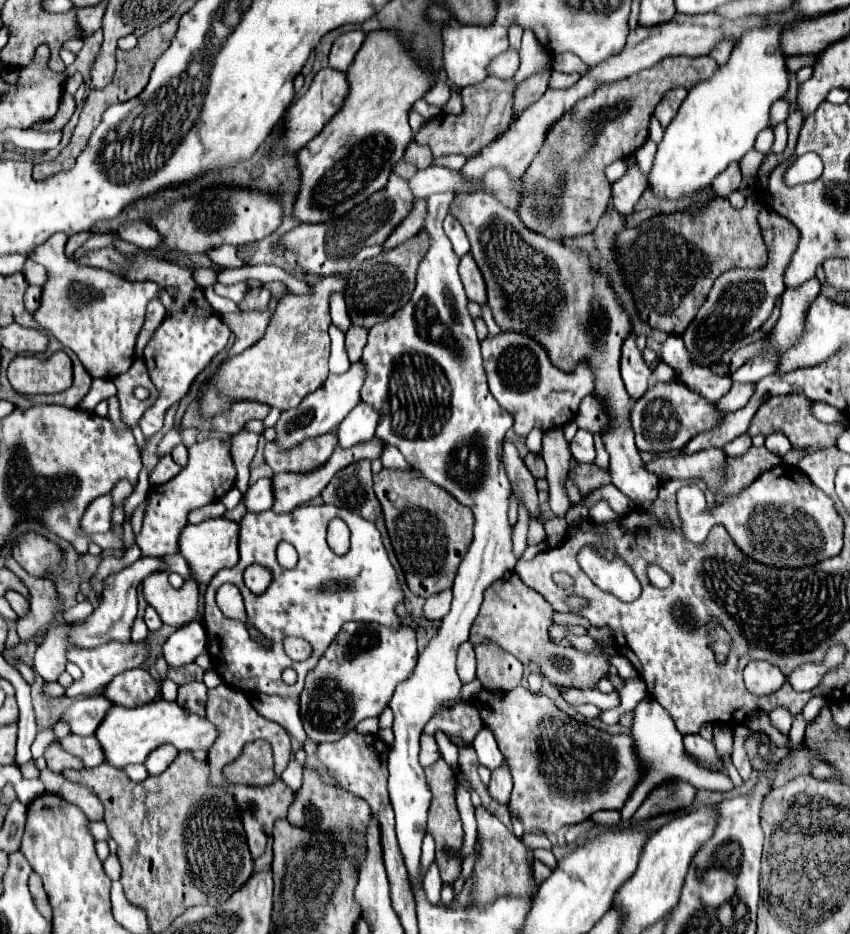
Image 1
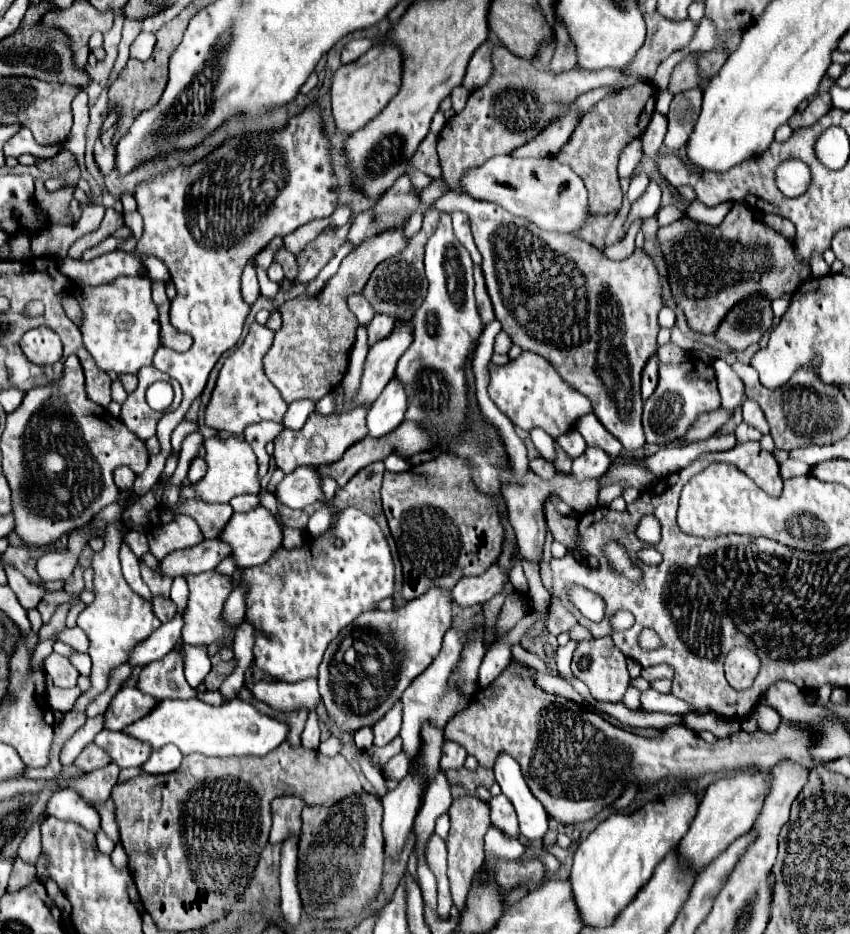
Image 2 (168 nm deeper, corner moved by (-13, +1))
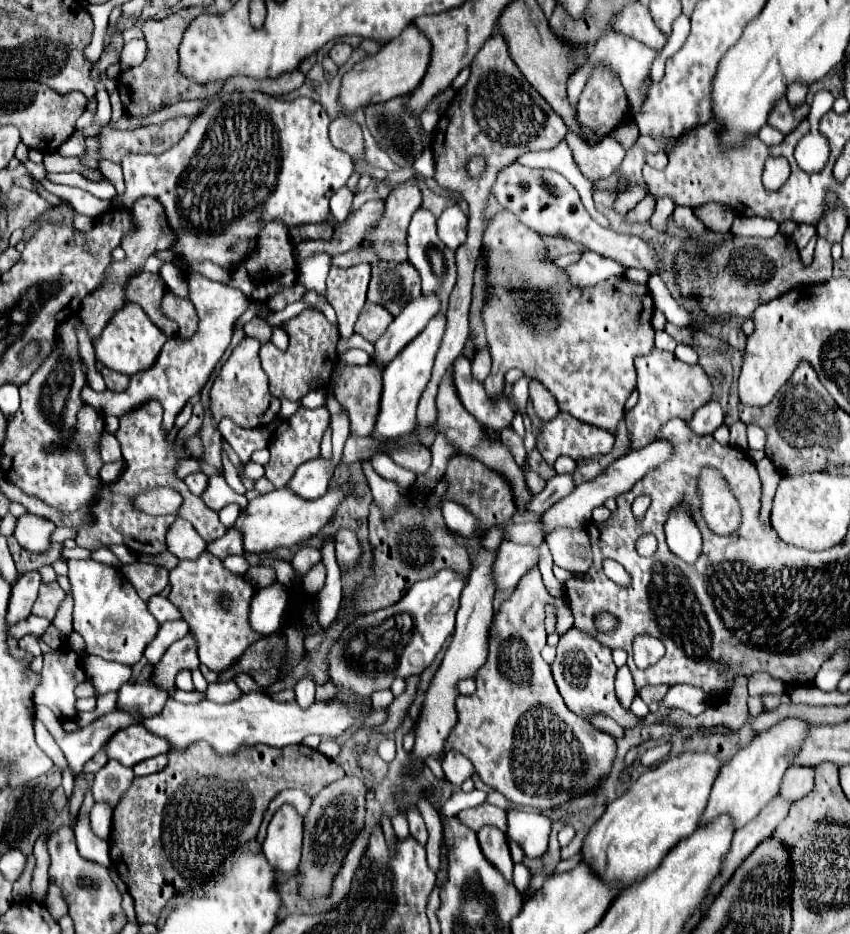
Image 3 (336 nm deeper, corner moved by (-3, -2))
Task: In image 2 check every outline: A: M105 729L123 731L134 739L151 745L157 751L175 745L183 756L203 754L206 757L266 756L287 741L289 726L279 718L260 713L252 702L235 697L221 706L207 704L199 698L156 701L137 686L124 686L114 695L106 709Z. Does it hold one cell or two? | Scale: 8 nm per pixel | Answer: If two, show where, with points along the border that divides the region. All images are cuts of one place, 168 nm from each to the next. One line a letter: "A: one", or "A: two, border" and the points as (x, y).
A: two, border (158, 701), (149, 712), (128, 724), (122, 730)

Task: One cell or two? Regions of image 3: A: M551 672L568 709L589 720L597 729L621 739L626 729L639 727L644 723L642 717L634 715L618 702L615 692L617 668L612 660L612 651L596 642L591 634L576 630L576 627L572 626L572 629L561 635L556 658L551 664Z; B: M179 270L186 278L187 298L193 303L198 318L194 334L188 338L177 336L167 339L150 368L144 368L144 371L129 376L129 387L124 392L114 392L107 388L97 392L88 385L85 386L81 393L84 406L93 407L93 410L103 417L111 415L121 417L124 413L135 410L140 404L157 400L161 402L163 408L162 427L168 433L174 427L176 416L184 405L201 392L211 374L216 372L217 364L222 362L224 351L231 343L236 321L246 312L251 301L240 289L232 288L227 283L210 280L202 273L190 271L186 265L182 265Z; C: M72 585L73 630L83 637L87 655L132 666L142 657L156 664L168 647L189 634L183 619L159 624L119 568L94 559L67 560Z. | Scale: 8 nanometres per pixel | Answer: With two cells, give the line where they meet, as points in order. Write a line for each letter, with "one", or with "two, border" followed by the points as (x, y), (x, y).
A: two, border (588, 719), (594, 713), (608, 714), (625, 729)
B: one
C: two, border (160, 624), (151, 641), (144, 648), (143, 656)

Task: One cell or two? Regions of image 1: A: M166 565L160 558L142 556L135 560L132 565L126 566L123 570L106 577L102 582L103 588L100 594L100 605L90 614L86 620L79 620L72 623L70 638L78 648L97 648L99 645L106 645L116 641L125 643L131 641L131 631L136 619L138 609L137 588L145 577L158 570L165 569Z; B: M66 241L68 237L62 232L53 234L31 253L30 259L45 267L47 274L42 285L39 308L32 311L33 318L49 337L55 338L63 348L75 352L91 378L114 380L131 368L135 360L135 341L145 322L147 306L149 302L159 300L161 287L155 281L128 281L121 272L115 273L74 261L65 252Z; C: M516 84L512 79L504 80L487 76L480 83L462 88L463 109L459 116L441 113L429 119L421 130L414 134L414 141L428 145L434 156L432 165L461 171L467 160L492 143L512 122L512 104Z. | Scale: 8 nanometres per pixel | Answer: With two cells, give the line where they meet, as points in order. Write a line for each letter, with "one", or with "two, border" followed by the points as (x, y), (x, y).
A: one
B: one
C: two, border (434, 157), (452, 153), (464, 154), (470, 157)

